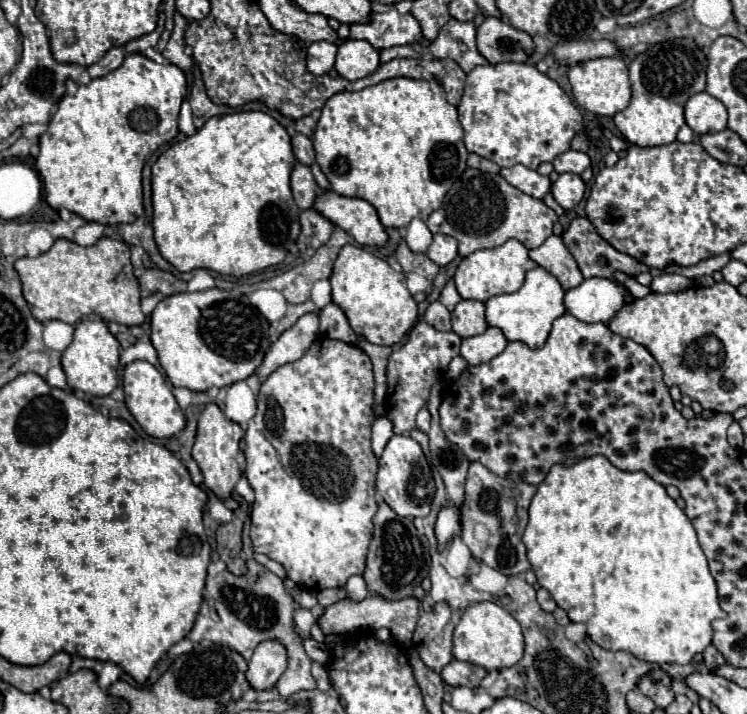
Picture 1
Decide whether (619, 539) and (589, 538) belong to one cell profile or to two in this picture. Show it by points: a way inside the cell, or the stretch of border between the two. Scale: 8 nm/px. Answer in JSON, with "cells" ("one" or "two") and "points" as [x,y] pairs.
{"cells":"one","points":[[606,545]]}

